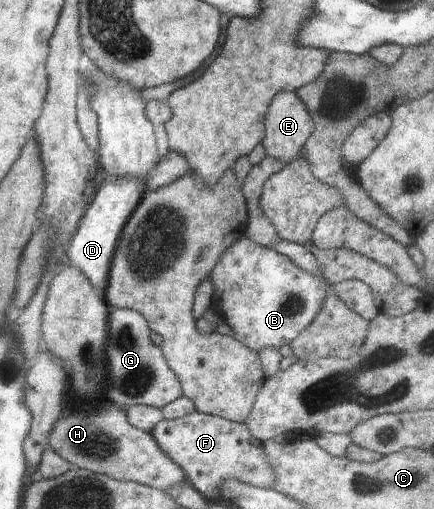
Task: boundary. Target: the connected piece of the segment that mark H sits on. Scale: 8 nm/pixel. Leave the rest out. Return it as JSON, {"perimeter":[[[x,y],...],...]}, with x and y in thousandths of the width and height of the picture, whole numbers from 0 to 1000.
{"perimeter":[[[253,788],[219,806],[196,796],[152,800],[113,853],[113,878],[166,916],[385,969],[394,955],[433,943],[422,923],[371,886],[350,853],[302,837],[290,809],[270,806]]]}

